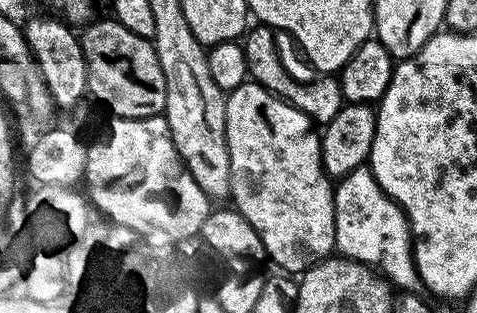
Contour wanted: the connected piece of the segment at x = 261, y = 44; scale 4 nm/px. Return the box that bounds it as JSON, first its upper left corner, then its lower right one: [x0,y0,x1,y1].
[242,23,346,126]

